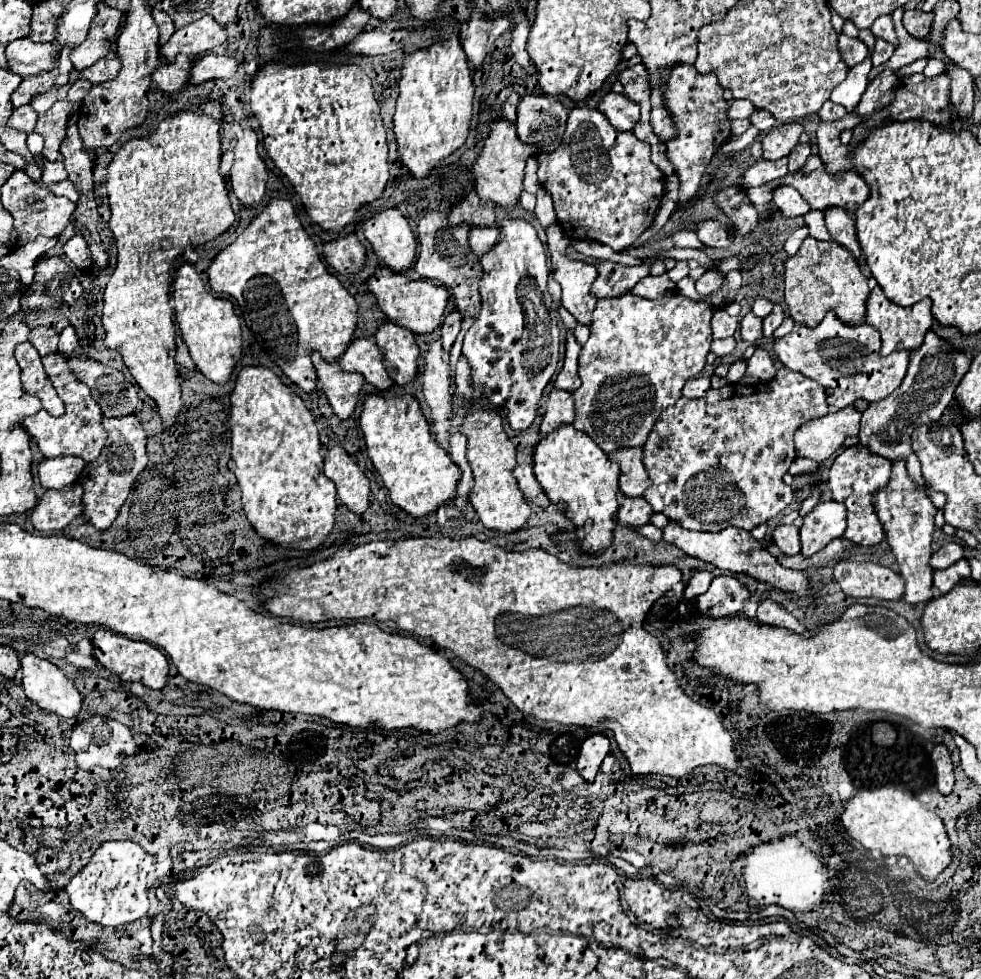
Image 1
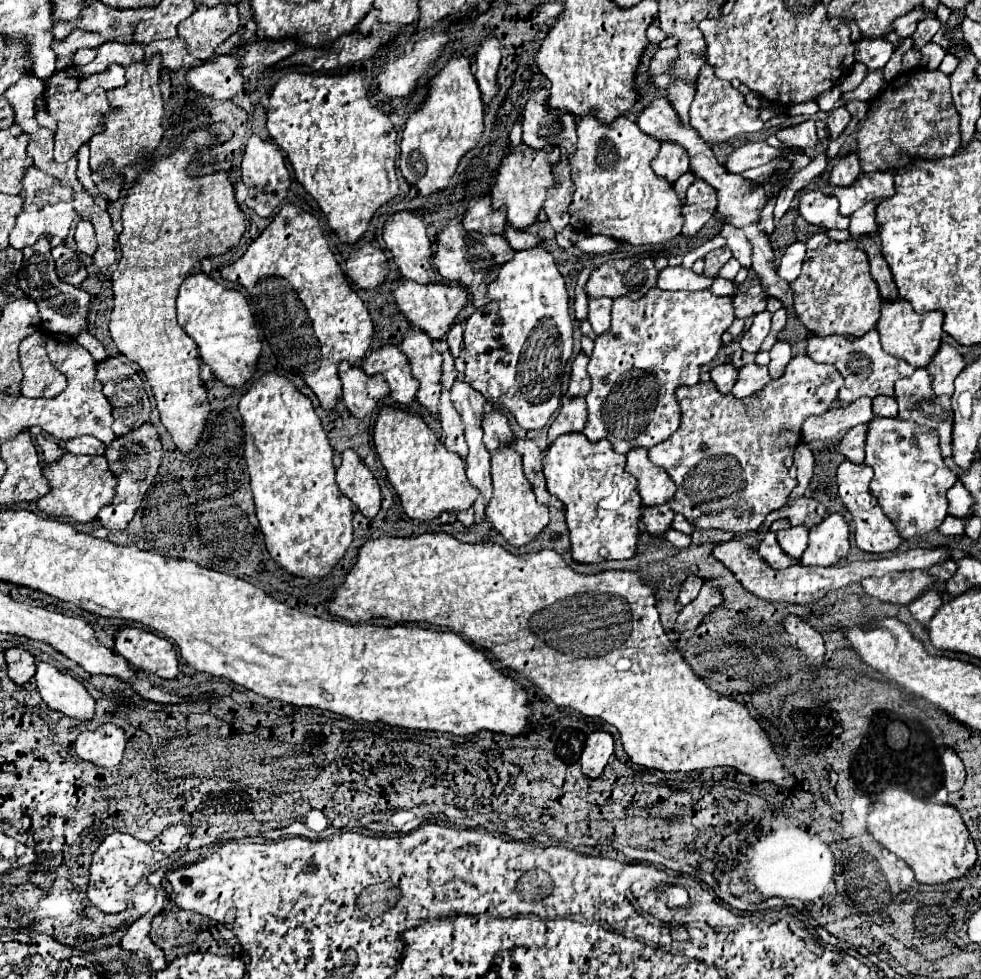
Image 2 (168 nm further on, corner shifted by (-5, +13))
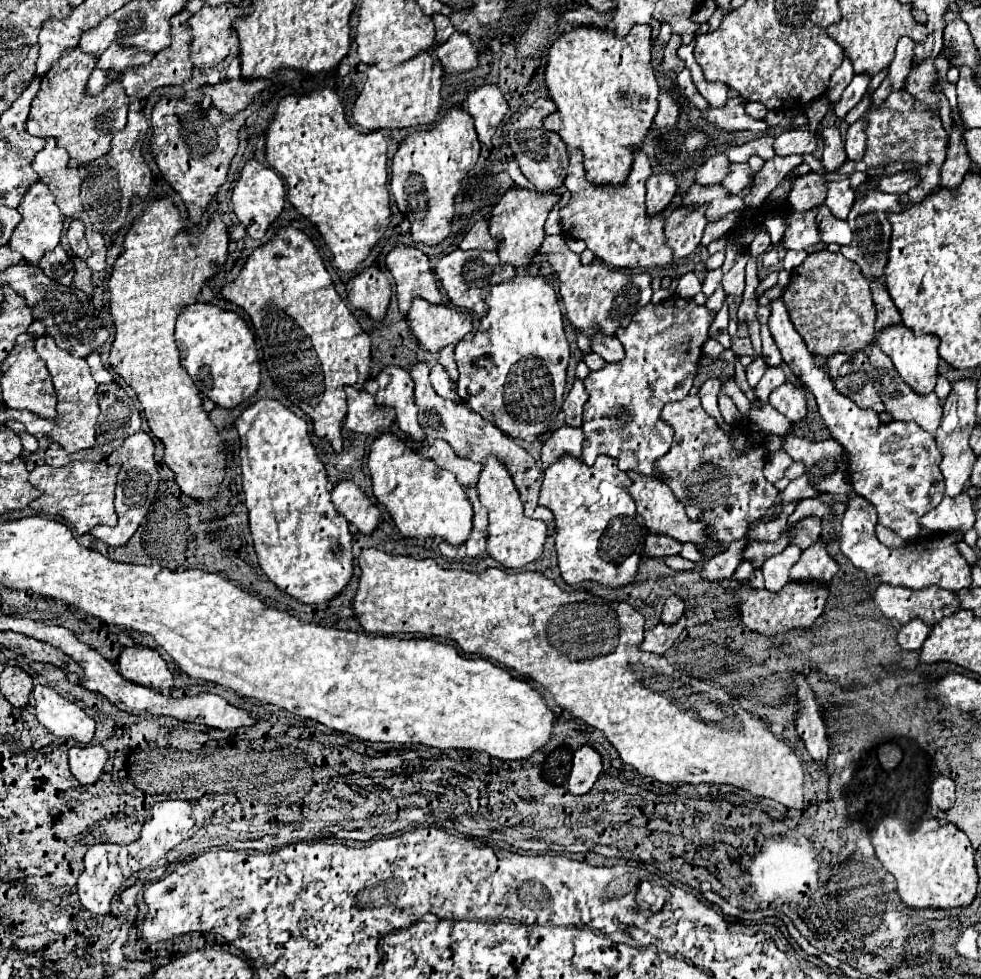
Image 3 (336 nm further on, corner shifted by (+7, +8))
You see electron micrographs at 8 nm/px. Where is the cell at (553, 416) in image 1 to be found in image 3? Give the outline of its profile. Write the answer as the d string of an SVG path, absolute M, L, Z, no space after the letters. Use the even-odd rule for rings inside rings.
M563 425L551 433L551 437L541 447L541 463L543 469L559 457L559 453L571 453L573 457L581 457L581 443L583 443L583 431L579 427Z

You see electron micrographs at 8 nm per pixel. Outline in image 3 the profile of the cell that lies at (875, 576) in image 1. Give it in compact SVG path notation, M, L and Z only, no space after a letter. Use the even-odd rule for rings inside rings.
M881 583L879 589L873 591L873 601L887 619L895 619L899 623L905 623L911 617L919 617L927 625L935 625L937 621L959 609L955 593L935 585L917 591Z

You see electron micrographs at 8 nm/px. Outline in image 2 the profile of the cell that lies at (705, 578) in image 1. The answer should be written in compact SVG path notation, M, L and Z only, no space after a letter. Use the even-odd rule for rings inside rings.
M689 576L689 578L683 582L681 590L679 590L679 598L677 598L677 602L681 604L679 608L683 608L683 606L687 606L689 602L693 602L693 600L697 598L701 586L703 586L703 580L699 580L699 576Z

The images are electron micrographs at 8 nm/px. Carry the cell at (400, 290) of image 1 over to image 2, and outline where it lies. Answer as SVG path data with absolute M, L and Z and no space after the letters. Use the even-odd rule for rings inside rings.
M397 280L393 282L393 296L397 300L397 306L401 308L403 316L419 330L429 334L433 340L441 340L451 324L457 322L459 312L467 306L467 290L459 286L449 286L449 284L415 284L409 280Z

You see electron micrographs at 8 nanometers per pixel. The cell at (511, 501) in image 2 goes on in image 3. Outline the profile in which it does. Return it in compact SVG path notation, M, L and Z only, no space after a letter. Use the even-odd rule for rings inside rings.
M487 457L487 461L483 463L483 469L477 481L477 491L479 491L479 501L483 503L483 507L489 509L487 553L505 567L523 567L535 561L543 551L543 543L547 537L547 525L539 519L525 517L519 491L513 485L513 479L507 467L497 457Z

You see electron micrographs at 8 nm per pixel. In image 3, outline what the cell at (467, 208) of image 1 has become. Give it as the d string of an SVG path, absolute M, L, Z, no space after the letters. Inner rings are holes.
M479 219L461 239L461 249L497 249L495 237L489 235L489 225L485 219Z

